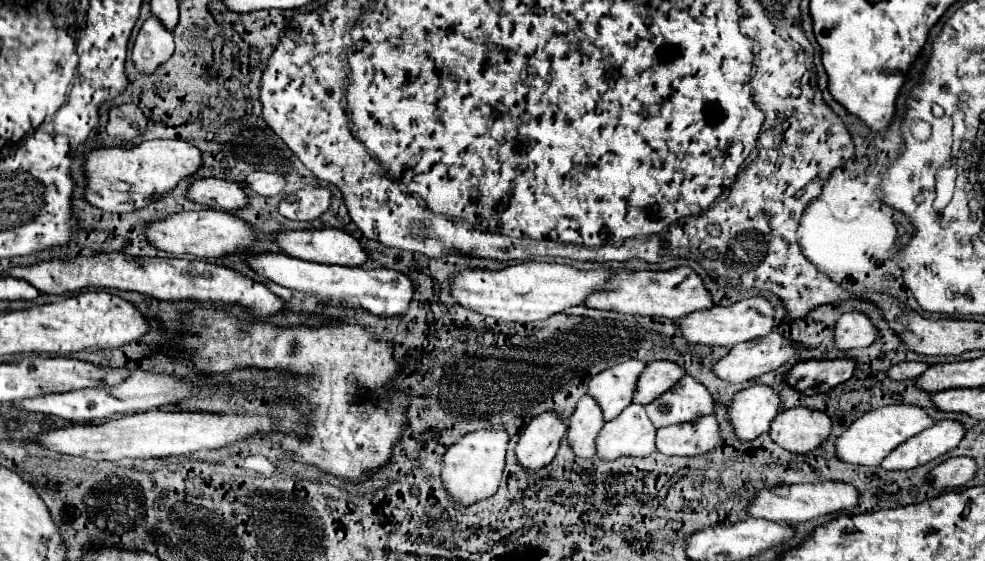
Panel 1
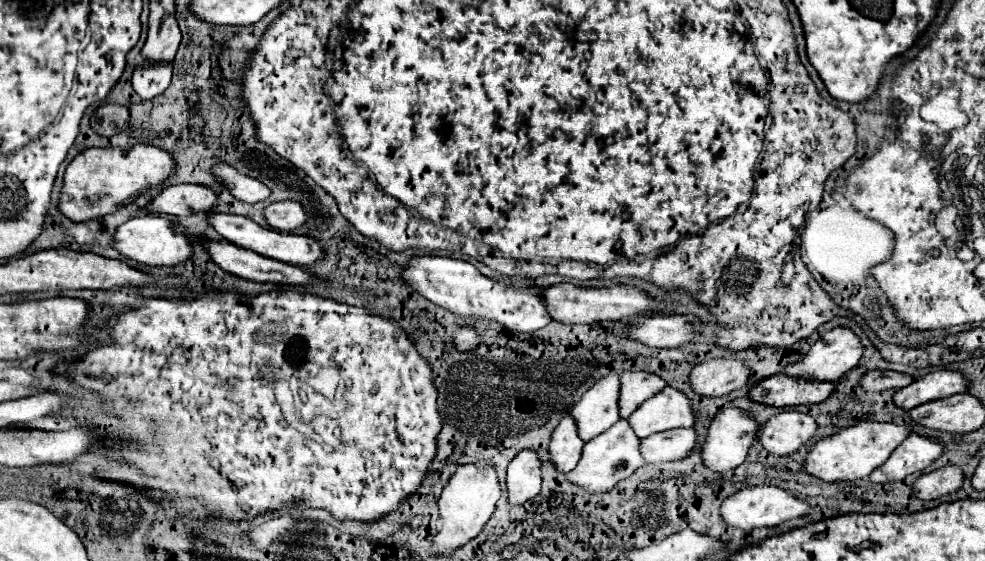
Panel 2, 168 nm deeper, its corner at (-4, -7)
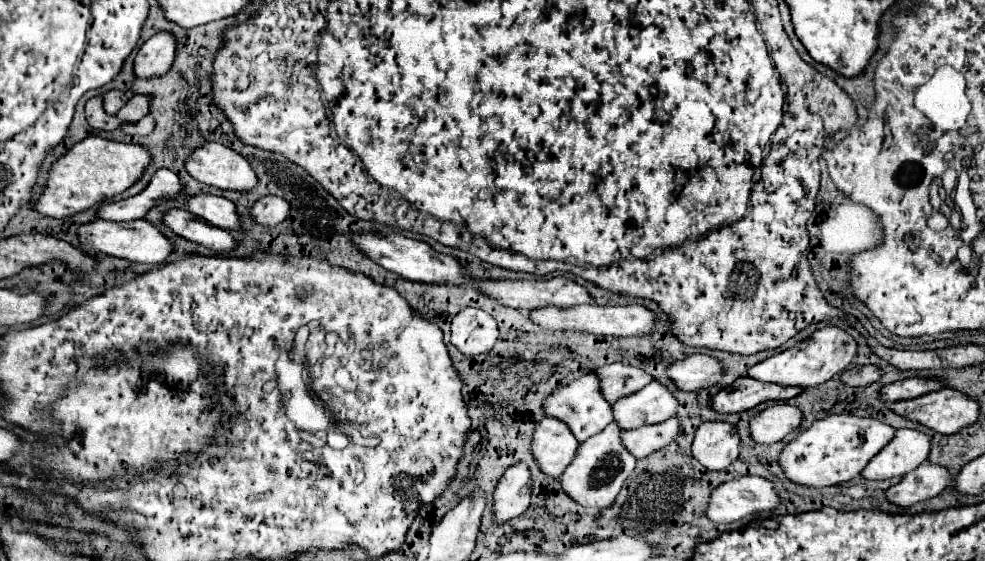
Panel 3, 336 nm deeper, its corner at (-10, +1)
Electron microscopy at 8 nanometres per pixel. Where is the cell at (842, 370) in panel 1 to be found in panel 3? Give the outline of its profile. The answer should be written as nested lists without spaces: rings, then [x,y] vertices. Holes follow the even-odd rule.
[[[742,376],[728,388],[720,390],[714,396],[712,404],[714,404],[714,410],[718,412],[742,412],[768,400],[790,400],[802,394],[802,390],[804,388],[800,386],[770,384],[770,382],[754,380],[750,376]]]

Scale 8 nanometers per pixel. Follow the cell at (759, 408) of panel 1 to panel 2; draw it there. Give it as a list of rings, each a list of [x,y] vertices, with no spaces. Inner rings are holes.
[[[738,408],[722,410],[714,416],[700,456],[712,472],[726,472],[746,460],[758,424]]]

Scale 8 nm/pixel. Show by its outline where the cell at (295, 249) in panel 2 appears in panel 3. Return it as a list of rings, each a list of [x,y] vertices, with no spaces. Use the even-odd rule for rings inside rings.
[[[210,194],[192,196],[188,198],[186,204],[192,214],[204,218],[212,226],[218,226],[236,234],[244,232],[244,228],[240,226],[240,214],[236,210],[236,204],[222,196],[210,196]]]

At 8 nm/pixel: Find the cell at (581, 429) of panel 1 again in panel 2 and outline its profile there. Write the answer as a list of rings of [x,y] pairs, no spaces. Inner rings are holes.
[[[564,416],[550,436],[550,462],[558,472],[570,472],[582,454],[584,442],[576,434],[576,424],[570,416]]]

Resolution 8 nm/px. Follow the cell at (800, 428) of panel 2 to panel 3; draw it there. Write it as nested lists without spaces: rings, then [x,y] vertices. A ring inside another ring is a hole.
[[[774,404],[750,420],[750,434],[760,444],[774,444],[798,430],[804,414],[790,404]]]

